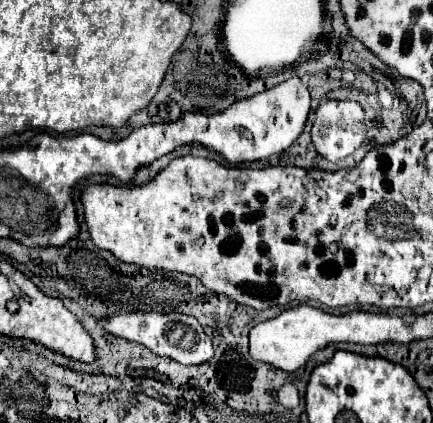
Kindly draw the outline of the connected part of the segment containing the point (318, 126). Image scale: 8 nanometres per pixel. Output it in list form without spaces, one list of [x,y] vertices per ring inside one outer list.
[[[324,100],[318,110],[316,110],[316,120],[312,126],[312,142],[316,152],[330,160],[330,162],[338,162],[342,158],[346,158],[348,154],[352,154],[356,148],[360,148],[360,144],[366,138],[366,122],[364,122],[364,110],[358,102],[354,100]]]

